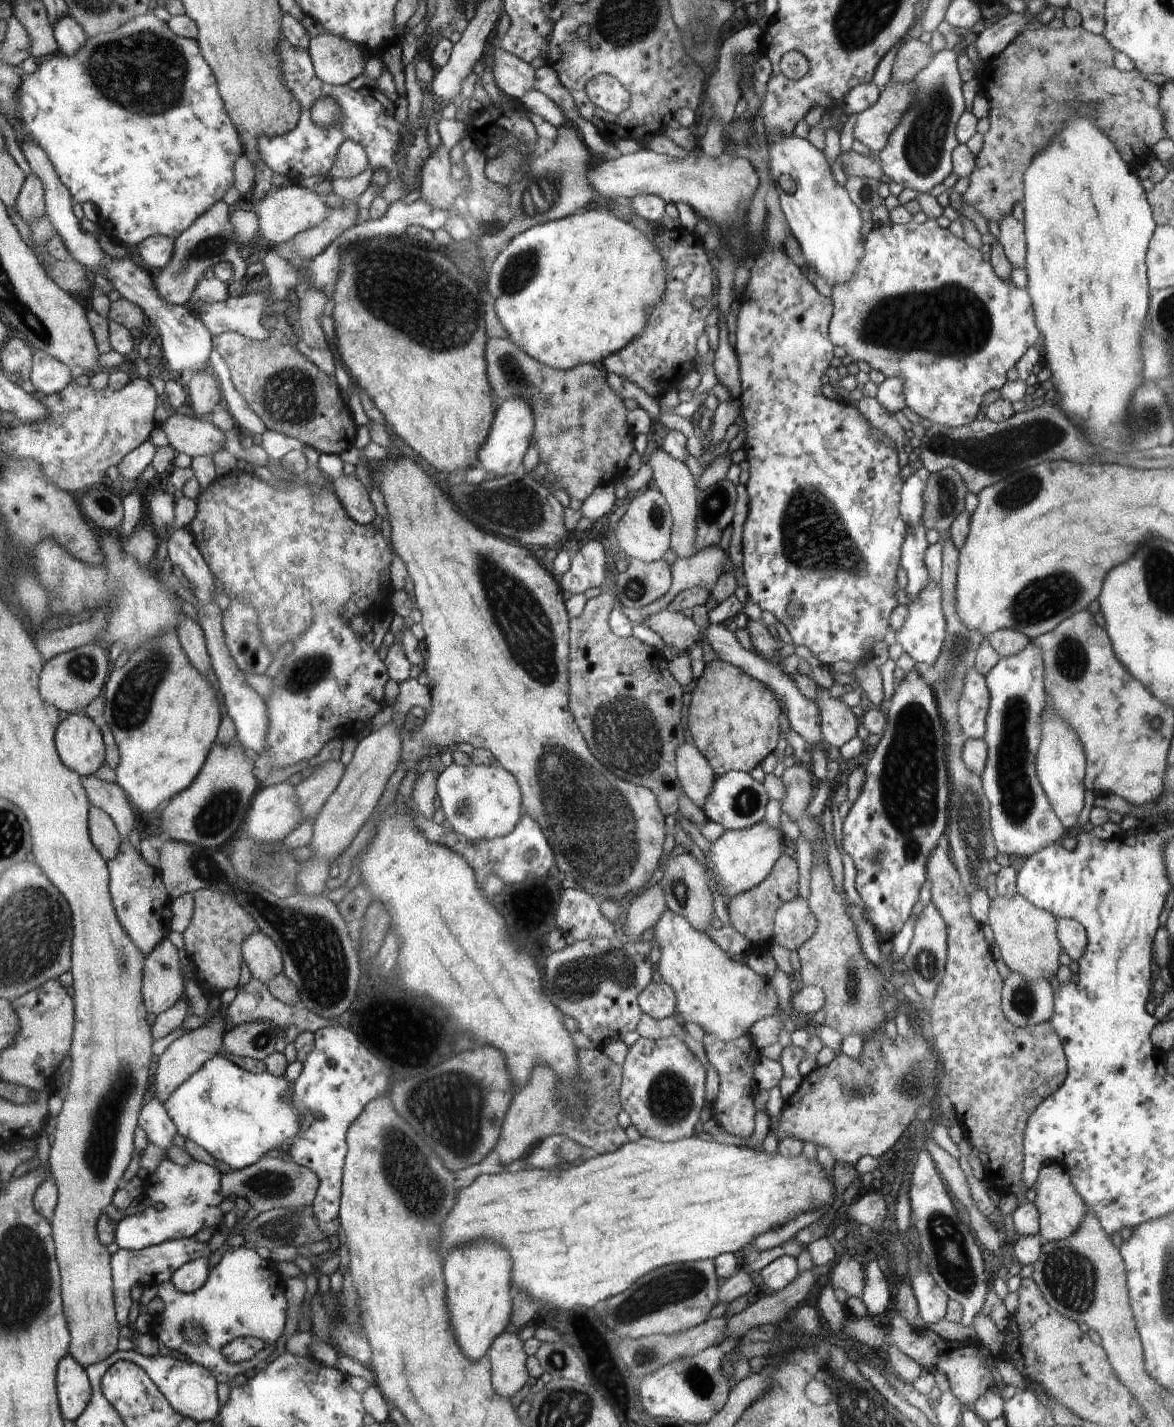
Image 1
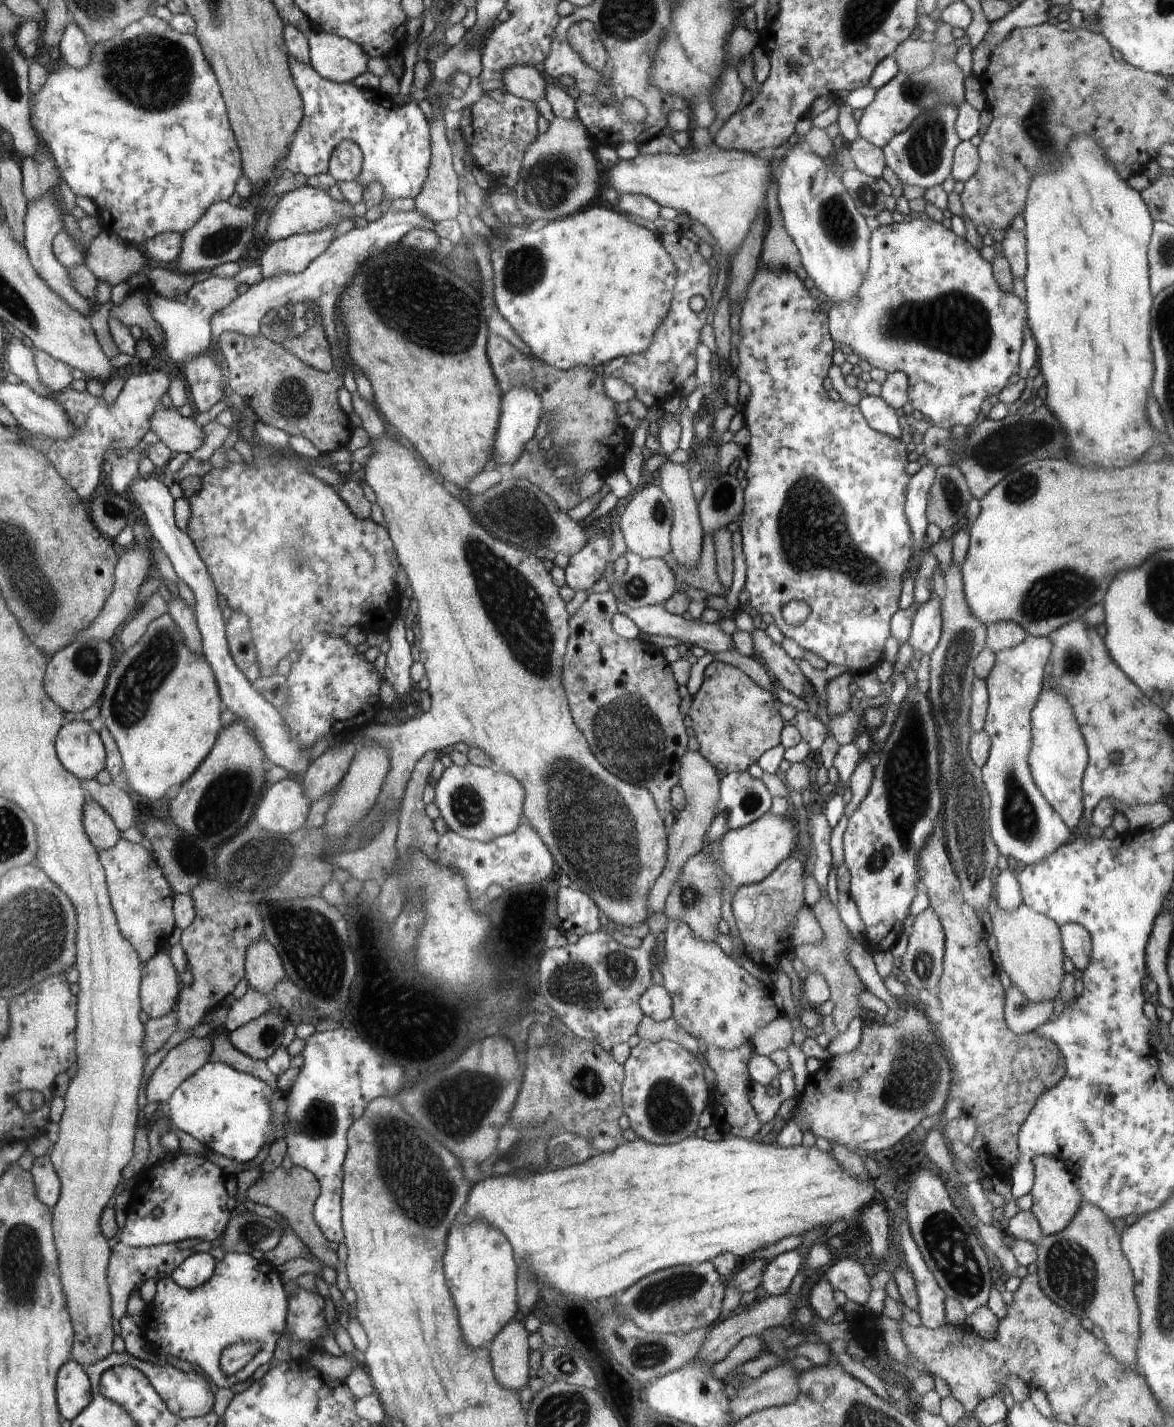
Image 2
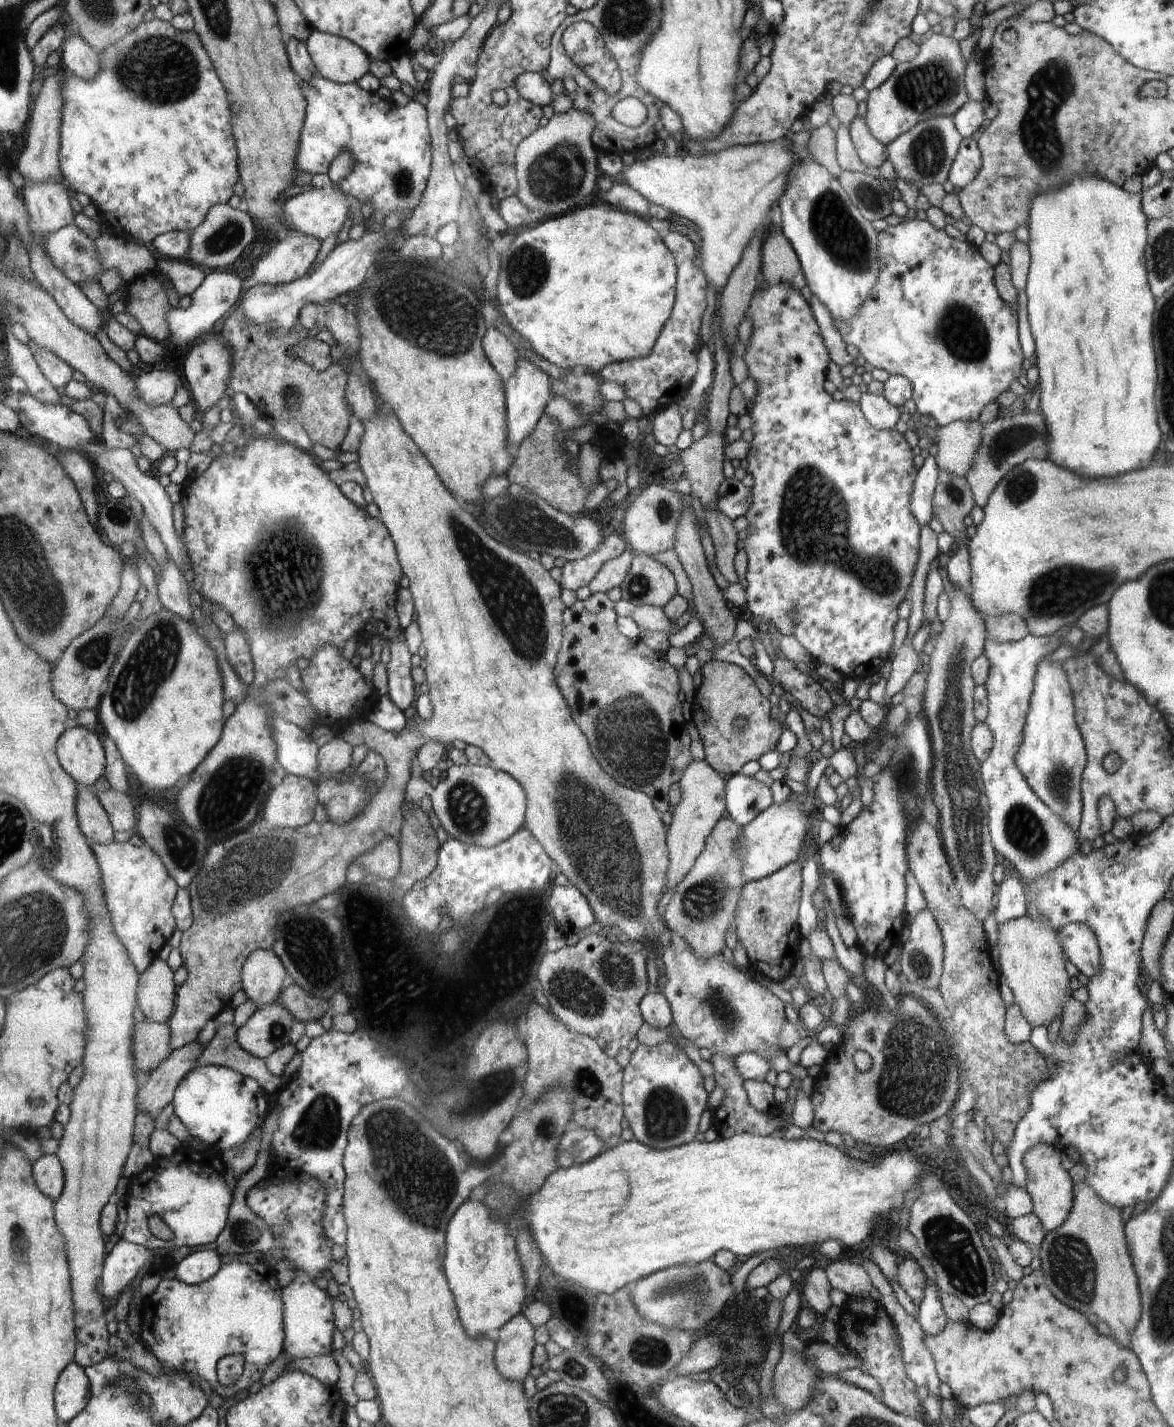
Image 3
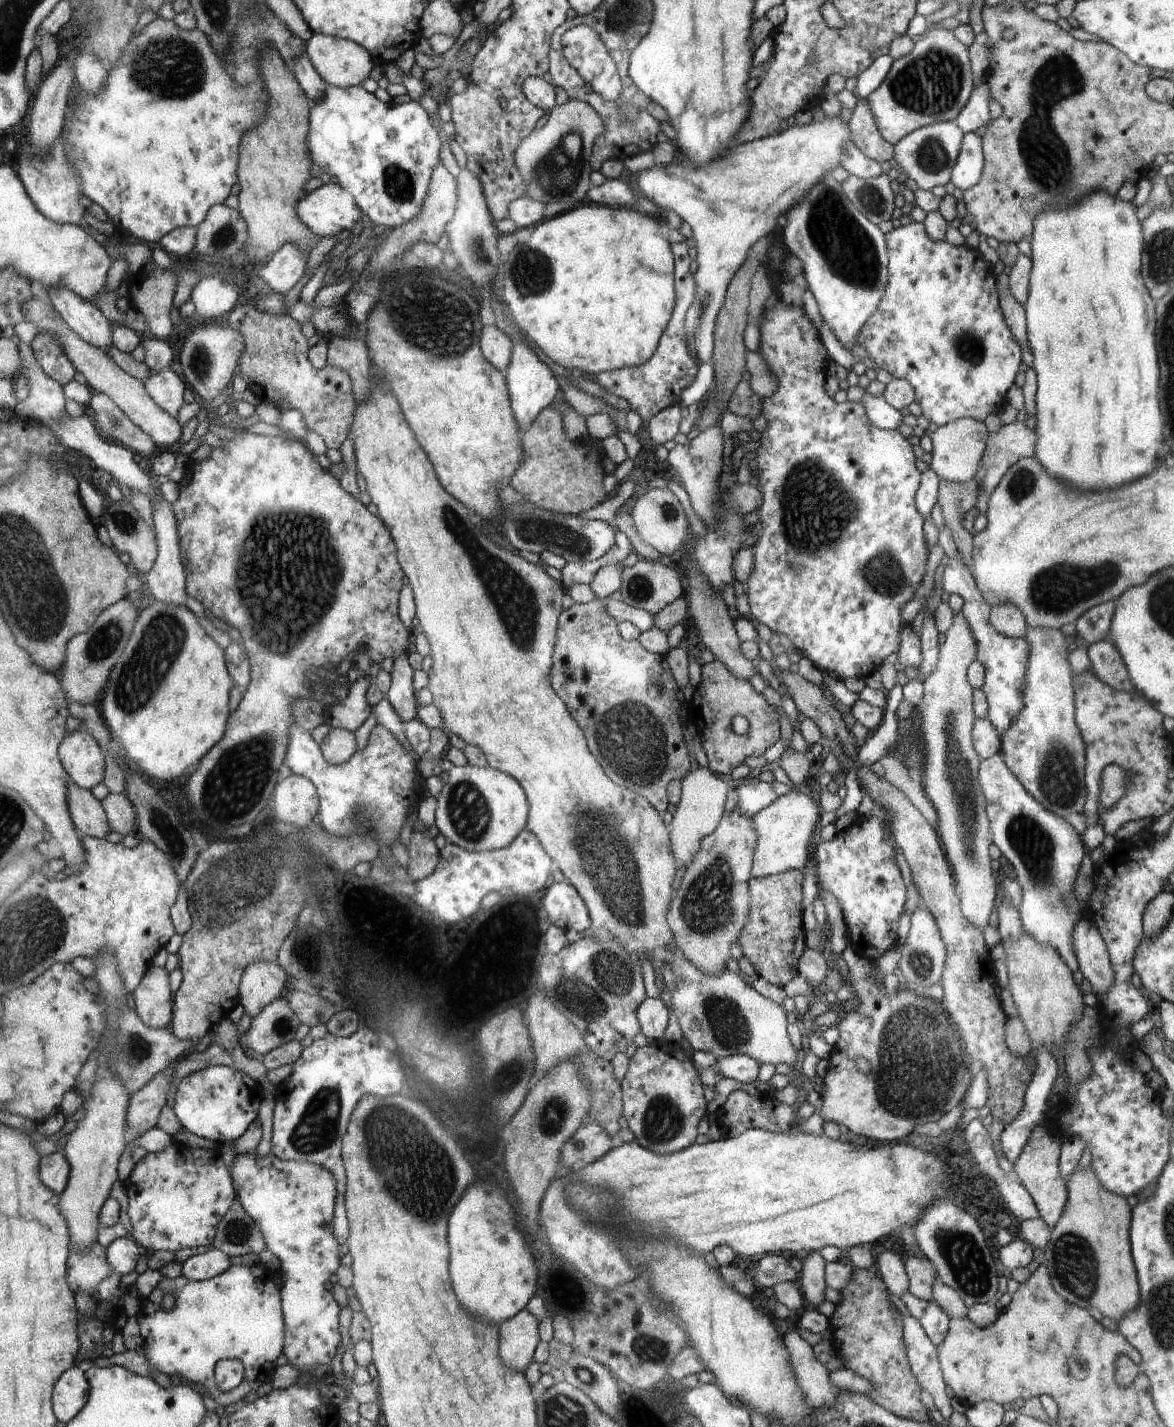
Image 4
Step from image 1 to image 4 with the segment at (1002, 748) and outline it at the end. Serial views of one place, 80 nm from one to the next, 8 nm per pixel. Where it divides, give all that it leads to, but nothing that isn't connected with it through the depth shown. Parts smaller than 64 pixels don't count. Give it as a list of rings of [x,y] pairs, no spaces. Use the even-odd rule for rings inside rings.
[[[945,527],[939,534],[940,547],[944,548],[944,552],[946,552],[946,570],[944,570],[942,577],[942,589],[943,592],[948,594],[957,594],[964,601],[962,612],[964,612],[964,618],[970,624],[970,630],[974,632],[974,638],[976,638],[976,644],[978,644],[976,660],[986,668],[985,684],[981,689],[986,696],[989,707],[986,720],[990,720],[990,724],[998,732],[998,738],[1000,738],[1000,744],[1002,744],[1002,734],[1010,728],[1010,724],[1018,718],[1020,710],[1024,708],[1024,702],[1022,702],[1024,690],[1026,690],[1024,688],[1024,676],[1026,676],[1030,646],[1028,646],[1026,640],[1008,638],[1008,636],[993,630],[992,624],[988,622],[991,608],[982,598],[974,582],[973,573],[964,564],[962,556],[954,546],[950,530]],[[1002,746],[991,758],[982,759],[979,767],[979,780],[984,792],[986,802],[986,815],[988,816],[991,831],[991,843],[997,846],[1002,855],[1008,860],[1016,871],[1016,881],[1022,888],[1022,902],[1020,902],[1020,920],[1026,934],[1034,936],[1040,944],[1052,946],[1067,965],[1067,968],[1075,973],[1079,970],[1076,962],[1076,954],[1072,952],[1072,930],[1076,926],[1077,918],[1068,908],[1068,896],[1075,890],[1075,881],[1079,874],[1079,866],[1082,864],[1084,853],[1087,851],[1081,836],[1072,826],[1060,816],[1050,812],[1034,800],[1026,788],[1020,784],[1020,780],[1014,776],[1014,772],[1006,766]]]

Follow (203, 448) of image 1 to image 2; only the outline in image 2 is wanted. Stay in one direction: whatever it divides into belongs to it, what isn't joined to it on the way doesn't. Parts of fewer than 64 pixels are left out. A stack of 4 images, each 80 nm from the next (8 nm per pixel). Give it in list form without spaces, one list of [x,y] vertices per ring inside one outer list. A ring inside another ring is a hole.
[[[161,403],[154,414],[150,416],[149,430],[155,432],[160,441],[166,444],[172,452],[190,456],[204,444],[204,438],[206,438],[204,426],[197,425],[194,418],[184,418],[177,409],[167,403]]]

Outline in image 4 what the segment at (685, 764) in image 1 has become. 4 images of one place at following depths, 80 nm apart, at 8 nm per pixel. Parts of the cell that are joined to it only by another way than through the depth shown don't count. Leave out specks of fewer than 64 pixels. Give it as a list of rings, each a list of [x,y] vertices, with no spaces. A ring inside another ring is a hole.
[[[698,766],[695,771],[690,771],[681,781],[681,800],[676,806],[674,819],[668,828],[670,832],[670,848],[676,864],[685,869],[690,866],[694,854],[700,850],[702,841],[711,835],[718,827],[722,816],[725,814],[727,794],[734,789],[736,781],[716,775],[710,768]]]

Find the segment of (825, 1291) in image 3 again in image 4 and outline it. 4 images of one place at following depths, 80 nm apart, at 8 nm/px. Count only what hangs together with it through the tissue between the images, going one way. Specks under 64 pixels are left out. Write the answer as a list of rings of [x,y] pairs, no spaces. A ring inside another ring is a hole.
[[[815,1251],[812,1254],[808,1254],[802,1262],[804,1267],[800,1276],[802,1277],[804,1298],[818,1309],[818,1306],[826,1301],[824,1290],[828,1288],[825,1278],[825,1260]]]

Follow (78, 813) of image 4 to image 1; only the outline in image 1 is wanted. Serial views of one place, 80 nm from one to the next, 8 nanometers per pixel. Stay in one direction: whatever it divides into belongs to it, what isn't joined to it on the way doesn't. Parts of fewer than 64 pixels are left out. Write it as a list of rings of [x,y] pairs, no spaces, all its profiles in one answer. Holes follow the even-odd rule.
[[[89,808],[89,835],[106,862],[116,859],[122,838],[113,820],[101,808]]]

